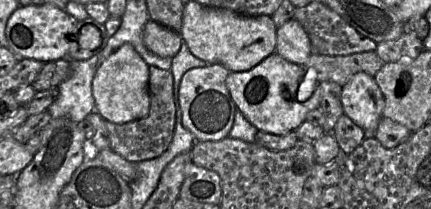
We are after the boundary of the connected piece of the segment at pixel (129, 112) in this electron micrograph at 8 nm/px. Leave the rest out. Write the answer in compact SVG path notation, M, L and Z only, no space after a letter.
M125 43L113 52L97 69L92 81L95 111L107 122L124 124L148 115L149 65L131 44Z

